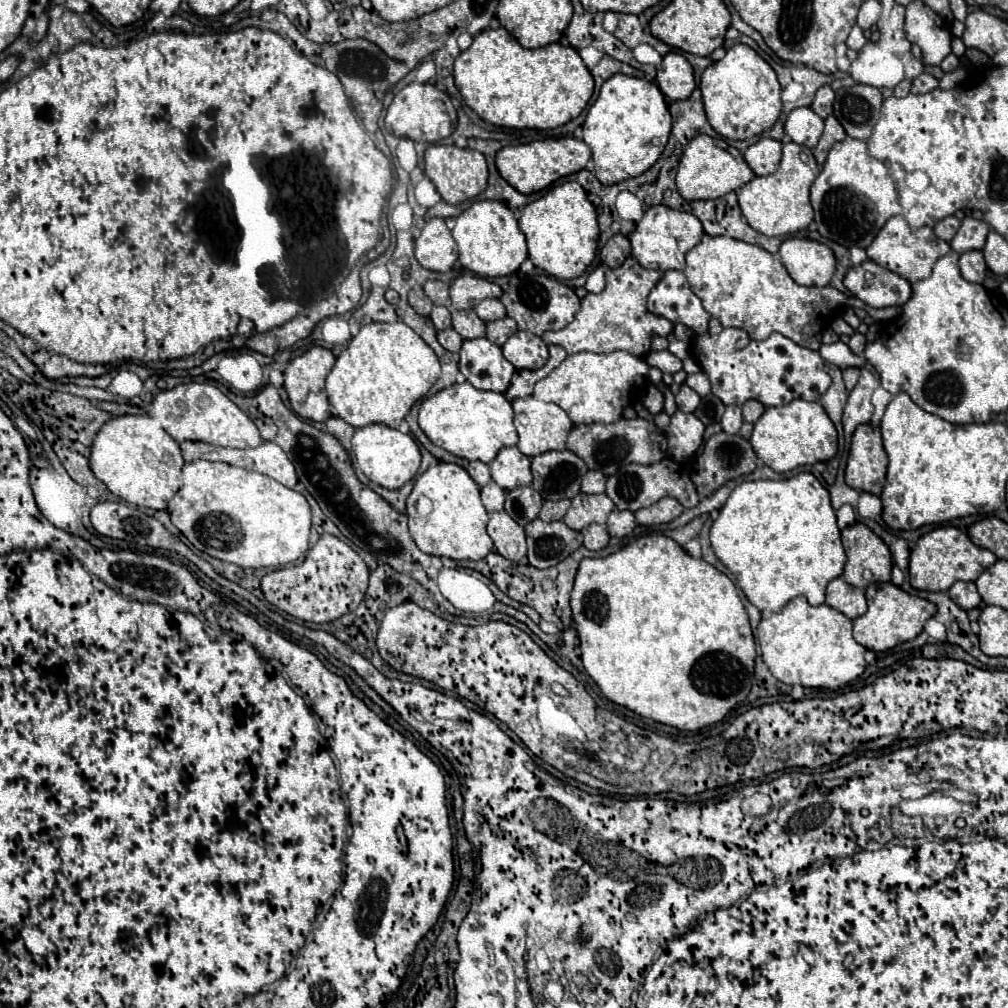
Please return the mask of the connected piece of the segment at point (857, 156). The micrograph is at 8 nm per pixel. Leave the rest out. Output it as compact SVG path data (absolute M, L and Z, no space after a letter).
M845 138L829 150L821 174L811 184L811 206L815 210L819 234L845 248L867 248L883 224L901 212L897 190L887 166L869 156L867 142L855 138Z

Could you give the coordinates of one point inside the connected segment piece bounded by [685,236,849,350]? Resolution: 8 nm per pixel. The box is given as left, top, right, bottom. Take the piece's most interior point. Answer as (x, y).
(742, 285)

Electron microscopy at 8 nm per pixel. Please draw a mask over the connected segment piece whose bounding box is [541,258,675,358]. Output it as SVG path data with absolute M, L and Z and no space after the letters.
M627 258L619 268L607 268L607 286L599 294L587 294L581 300L581 308L571 324L557 332L545 332L541 338L545 344L557 344L565 348L567 354L577 352L597 352L607 354L615 350L625 350L633 356L647 356L649 354L649 340L653 334L669 336L673 330L673 322L667 318L655 316L647 312L647 296L651 288L661 280L663 272L653 272L649 268L641 268L637 260Z

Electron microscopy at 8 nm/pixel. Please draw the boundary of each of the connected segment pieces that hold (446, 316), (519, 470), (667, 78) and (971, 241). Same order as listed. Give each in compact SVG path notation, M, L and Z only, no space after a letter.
M435 306L435 308L431 310L429 318L431 318L431 322L433 322L433 326L435 326L437 330L445 330L445 328L451 326L451 312L449 312L445 306Z
M503 448L495 460L489 464L491 478L503 488L513 490L519 486L531 486L531 460L517 448Z
M669 52L657 70L657 86L669 100L687 100L695 90L693 68L679 52Z
M965 218L961 222L959 232L951 240L951 248L961 254L967 250L981 250L985 246L989 234L989 224L985 220L975 220L975 218Z

